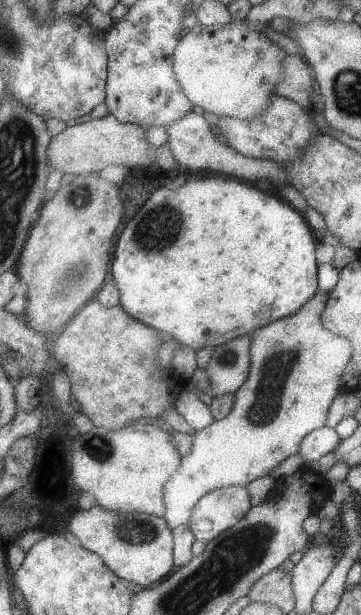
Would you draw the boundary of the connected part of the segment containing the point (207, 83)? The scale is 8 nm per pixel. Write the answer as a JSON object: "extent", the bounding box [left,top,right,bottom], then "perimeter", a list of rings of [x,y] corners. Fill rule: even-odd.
{"extent":[173,19,288,119],"perimeter":[[[235,19],[225,26],[204,26],[197,24],[190,29],[189,32],[181,38],[179,46],[175,48],[175,54],[173,54],[173,70],[175,71],[175,76],[177,76],[179,80],[179,84],[181,84],[181,88],[183,88],[183,92],[185,92],[187,98],[189,98],[195,106],[201,107],[204,111],[214,113],[217,116],[252,119],[261,117],[270,106],[274,94],[277,96],[276,86],[284,78],[284,61],[287,57],[288,55],[283,48],[279,48],[279,46],[277,46],[275,42],[272,42],[271,38],[267,38],[266,35],[258,34],[257,30],[253,31],[253,29],[245,23],[245,19],[241,21]]]}

